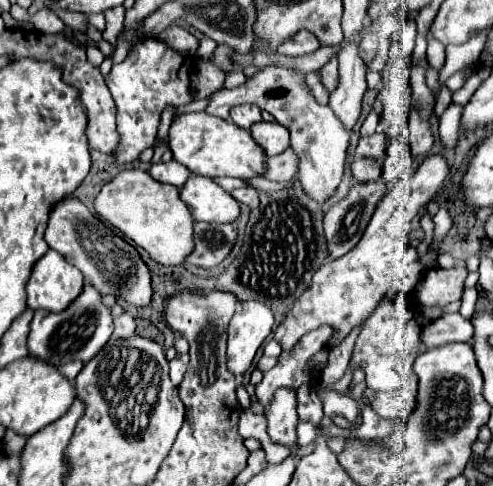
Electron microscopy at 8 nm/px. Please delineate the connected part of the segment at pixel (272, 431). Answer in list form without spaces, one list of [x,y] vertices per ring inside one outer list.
[[[278,389],[278,395],[274,395],[274,401],[264,415],[268,419],[268,435],[272,443],[284,445],[290,451],[298,447],[296,393],[292,389]]]

